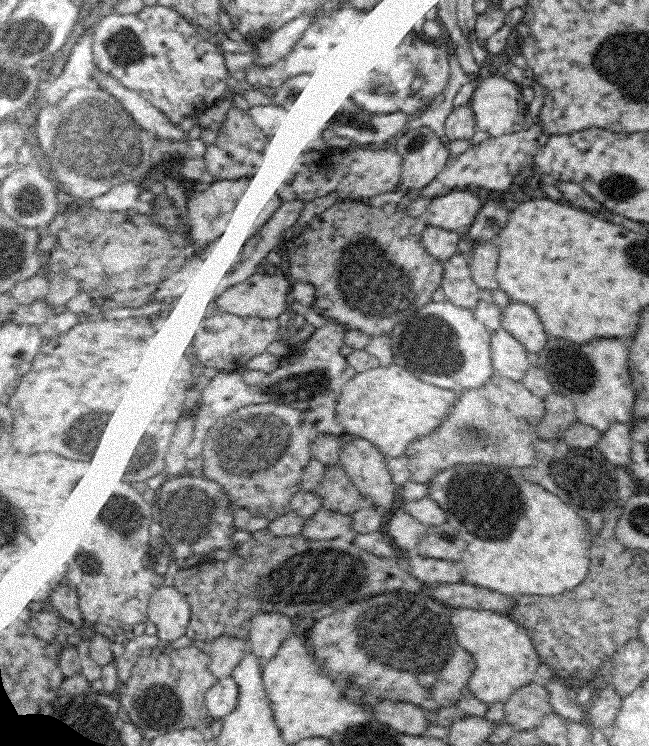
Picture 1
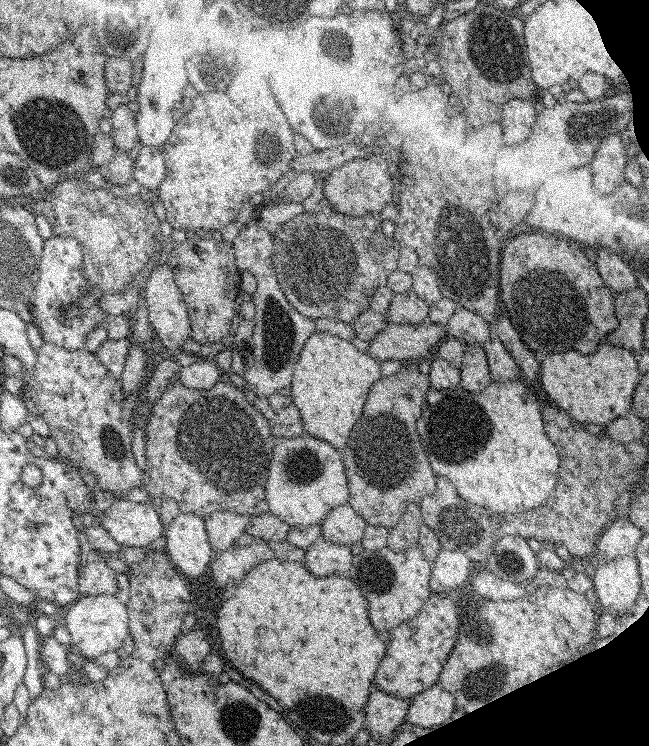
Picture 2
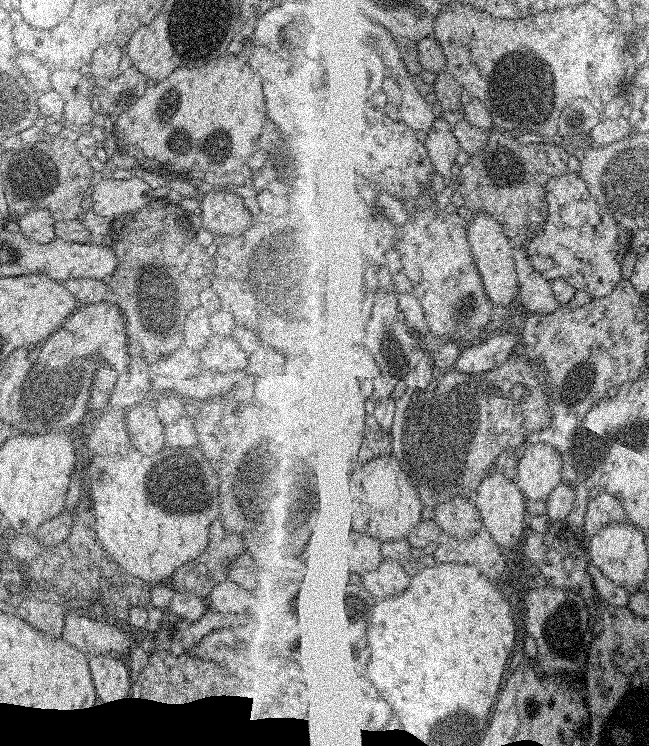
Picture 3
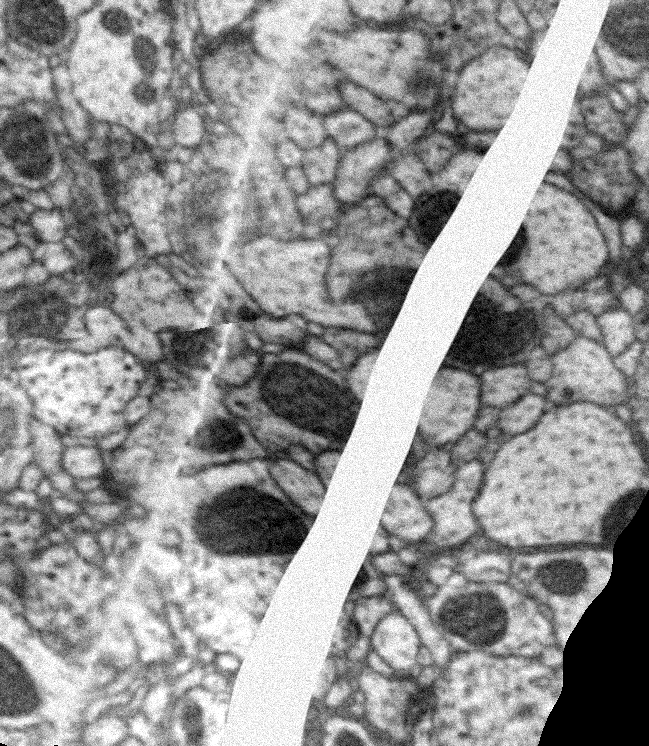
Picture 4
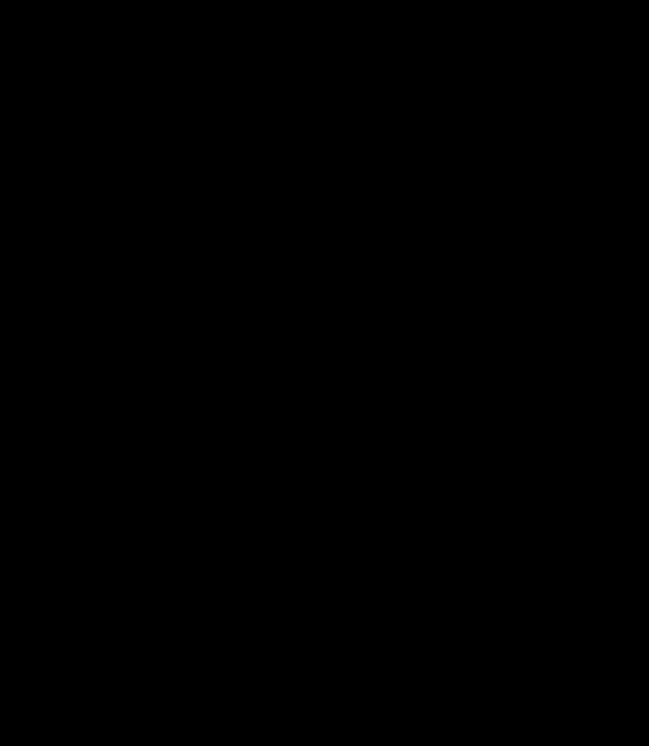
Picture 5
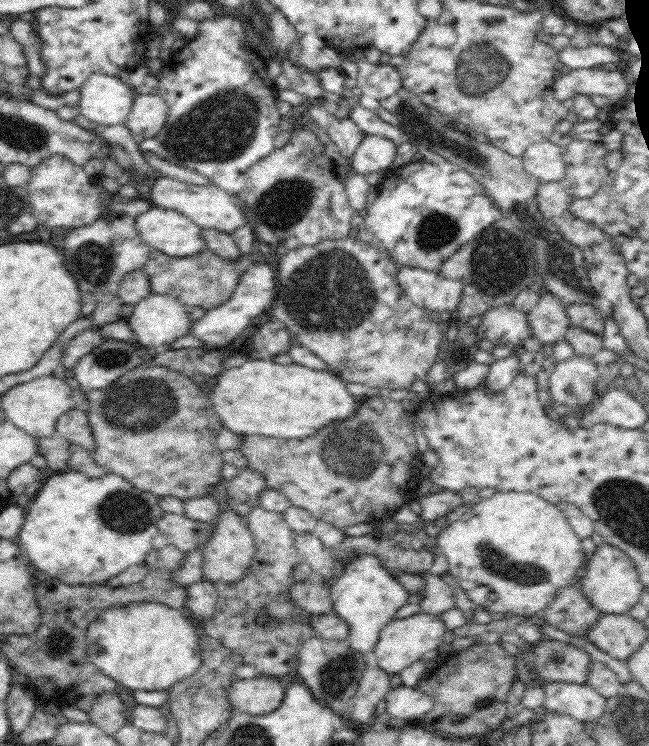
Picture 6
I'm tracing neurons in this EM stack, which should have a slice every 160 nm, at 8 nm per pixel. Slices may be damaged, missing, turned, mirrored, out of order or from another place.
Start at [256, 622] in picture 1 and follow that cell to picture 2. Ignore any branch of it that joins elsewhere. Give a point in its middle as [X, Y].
[510, 209]

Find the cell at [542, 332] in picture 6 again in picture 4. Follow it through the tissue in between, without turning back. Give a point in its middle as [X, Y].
[9, 266]

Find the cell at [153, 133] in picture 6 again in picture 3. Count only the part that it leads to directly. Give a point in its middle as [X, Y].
[605, 508]

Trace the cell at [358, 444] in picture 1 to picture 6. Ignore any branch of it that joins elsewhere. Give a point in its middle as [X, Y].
[227, 558]

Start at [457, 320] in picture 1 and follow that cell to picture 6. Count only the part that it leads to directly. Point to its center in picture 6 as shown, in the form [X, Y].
[161, 319]

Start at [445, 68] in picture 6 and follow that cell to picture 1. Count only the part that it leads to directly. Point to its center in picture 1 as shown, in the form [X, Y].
[94, 143]

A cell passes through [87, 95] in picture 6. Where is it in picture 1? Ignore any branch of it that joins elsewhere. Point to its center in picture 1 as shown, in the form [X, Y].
[494, 103]

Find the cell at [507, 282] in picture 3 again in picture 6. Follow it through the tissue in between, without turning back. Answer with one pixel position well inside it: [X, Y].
[426, 289]

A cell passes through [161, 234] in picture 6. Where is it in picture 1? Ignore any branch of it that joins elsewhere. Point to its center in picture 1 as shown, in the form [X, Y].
[457, 210]

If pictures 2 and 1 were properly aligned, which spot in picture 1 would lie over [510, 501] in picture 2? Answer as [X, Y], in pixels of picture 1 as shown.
[576, 546]

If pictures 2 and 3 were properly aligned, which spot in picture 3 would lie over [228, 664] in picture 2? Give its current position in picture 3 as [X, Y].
[525, 648]

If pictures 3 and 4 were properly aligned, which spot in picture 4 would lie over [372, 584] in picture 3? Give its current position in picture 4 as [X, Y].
[533, 410]

